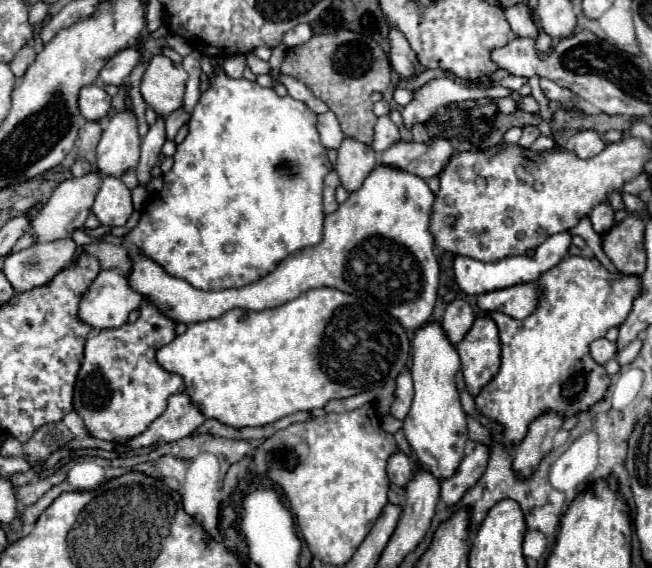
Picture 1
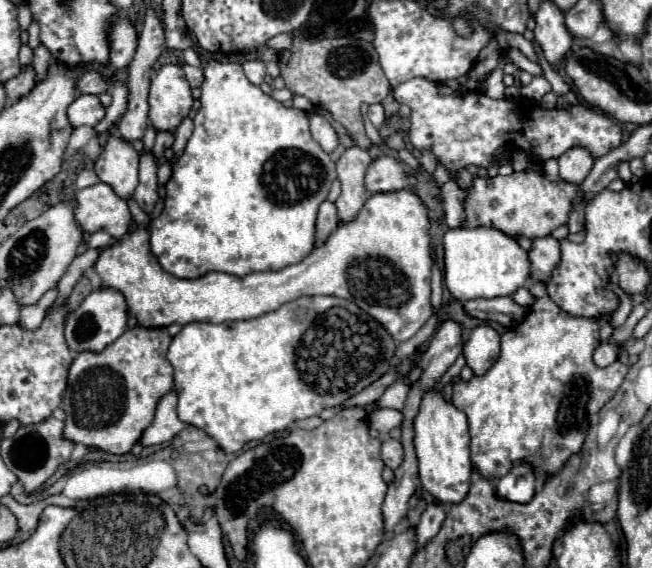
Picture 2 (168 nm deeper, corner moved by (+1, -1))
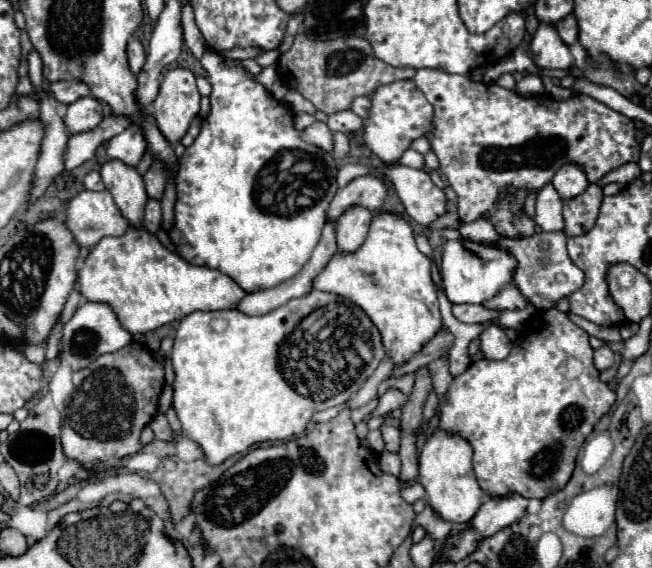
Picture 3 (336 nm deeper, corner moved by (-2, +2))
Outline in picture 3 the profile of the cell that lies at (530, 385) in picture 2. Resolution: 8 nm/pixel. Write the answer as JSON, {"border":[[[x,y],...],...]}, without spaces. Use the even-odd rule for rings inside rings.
{"border":[[[546,310],[538,312],[532,328],[514,342],[508,358],[472,362],[466,372],[452,380],[444,400],[440,402],[438,426],[444,432],[458,434],[470,442],[474,450],[476,480],[488,496],[496,498],[518,494],[522,498],[544,500],[568,484],[576,464],[576,454],[580,452],[586,436],[616,402],[616,392],[598,380],[598,370],[592,364],[592,352],[588,334],[582,328],[570,322],[564,312]],[[572,358],[580,362],[580,374],[574,378],[568,376],[568,362]]]}

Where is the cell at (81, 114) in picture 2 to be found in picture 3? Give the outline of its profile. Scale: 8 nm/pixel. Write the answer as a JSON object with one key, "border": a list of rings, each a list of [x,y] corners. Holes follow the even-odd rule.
{"border":[[[84,96],[72,104],[68,104],[64,126],[70,134],[80,134],[94,130],[102,122],[102,104],[96,102],[92,96]]]}

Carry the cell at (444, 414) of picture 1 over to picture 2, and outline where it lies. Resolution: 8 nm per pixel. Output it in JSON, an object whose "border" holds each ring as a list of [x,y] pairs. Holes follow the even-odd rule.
{"border":[[[429,387],[425,389],[419,411],[413,419],[413,431],[415,431],[413,445],[419,461],[419,479],[423,489],[427,489],[443,505],[463,501],[465,493],[469,491],[469,473],[471,473],[469,425],[465,413],[445,399],[443,391]]]}

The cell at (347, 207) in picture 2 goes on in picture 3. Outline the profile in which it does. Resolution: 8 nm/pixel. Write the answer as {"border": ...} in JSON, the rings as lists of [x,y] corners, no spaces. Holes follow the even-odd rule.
{"border":[[[354,206],[352,210],[344,212],[336,224],[338,252],[356,252],[368,236],[370,222],[370,210],[364,210],[362,206]]]}

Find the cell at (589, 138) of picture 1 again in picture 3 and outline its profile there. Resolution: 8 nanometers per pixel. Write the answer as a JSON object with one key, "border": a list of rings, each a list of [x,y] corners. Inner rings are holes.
{"border":[[[562,166],[552,178],[552,186],[562,200],[572,200],[588,188],[588,180],[584,178],[584,170],[580,170],[580,166]]]}

